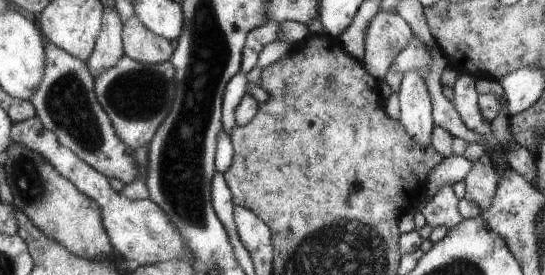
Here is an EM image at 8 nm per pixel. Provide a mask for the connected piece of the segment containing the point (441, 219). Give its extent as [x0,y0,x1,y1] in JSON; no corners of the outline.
[420,185,463,230]

